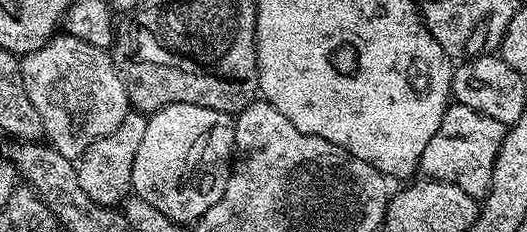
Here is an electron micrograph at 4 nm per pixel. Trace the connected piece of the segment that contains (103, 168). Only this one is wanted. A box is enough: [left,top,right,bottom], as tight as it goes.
[75,110,148,208]

